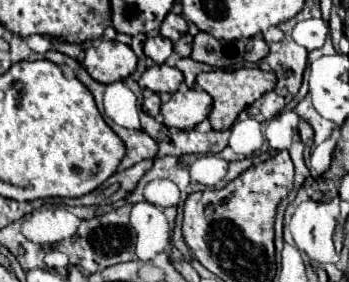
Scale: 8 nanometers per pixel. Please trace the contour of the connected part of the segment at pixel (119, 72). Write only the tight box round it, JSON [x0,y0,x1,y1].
[83,40,137,84]

